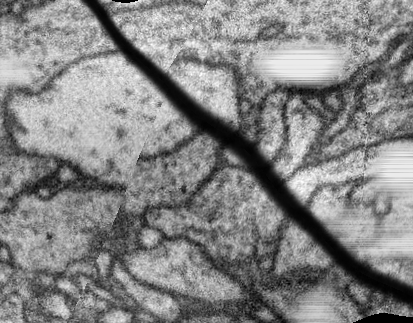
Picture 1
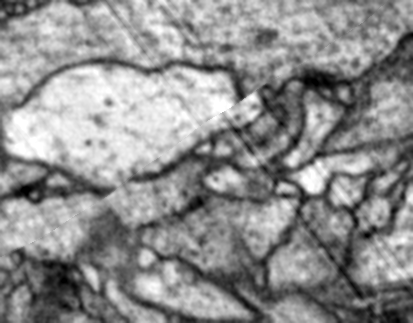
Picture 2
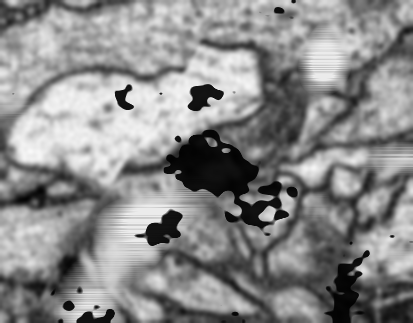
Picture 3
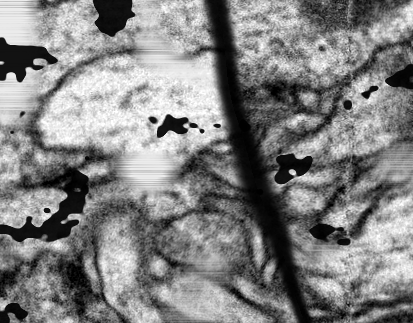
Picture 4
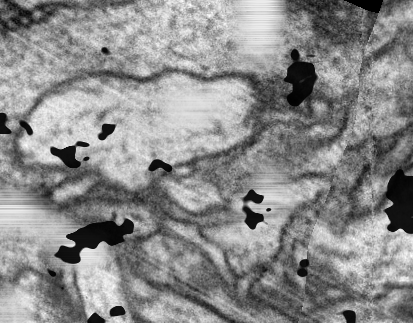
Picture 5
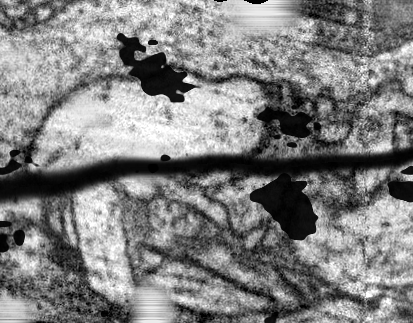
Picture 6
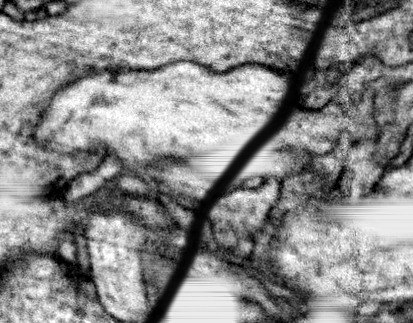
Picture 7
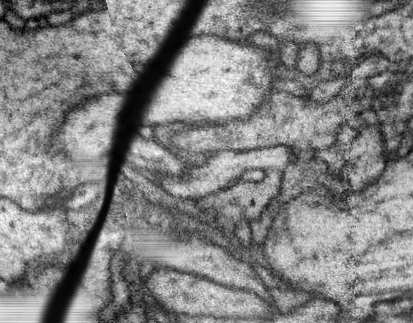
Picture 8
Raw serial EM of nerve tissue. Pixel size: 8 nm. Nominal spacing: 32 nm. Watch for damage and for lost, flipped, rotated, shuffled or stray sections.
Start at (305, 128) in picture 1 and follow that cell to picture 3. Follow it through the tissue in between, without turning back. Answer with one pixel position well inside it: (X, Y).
(323, 108)

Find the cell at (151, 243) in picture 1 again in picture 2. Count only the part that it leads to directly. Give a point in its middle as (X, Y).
(145, 257)

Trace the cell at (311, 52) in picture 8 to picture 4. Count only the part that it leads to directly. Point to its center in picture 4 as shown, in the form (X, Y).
(308, 99)

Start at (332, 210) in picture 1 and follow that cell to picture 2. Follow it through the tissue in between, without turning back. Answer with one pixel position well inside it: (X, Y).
(344, 192)

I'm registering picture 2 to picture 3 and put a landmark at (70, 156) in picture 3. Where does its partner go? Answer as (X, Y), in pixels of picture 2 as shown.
(70, 149)

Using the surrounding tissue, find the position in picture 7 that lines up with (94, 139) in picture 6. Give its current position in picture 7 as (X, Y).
(100, 115)

